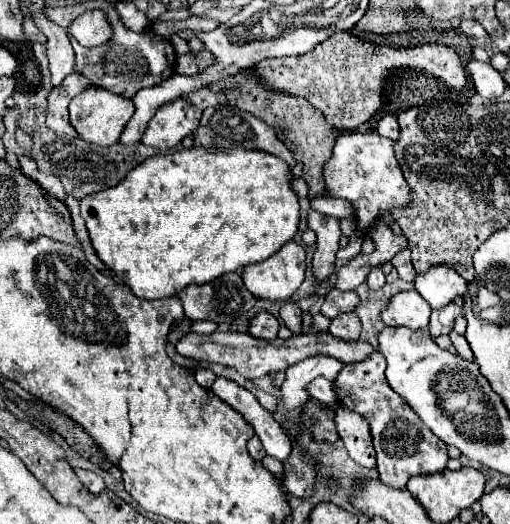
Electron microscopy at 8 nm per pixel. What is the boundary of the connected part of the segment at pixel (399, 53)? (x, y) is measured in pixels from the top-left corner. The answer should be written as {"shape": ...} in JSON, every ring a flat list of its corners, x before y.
{"shape":[[336,31,330,39,322,41,306,55,262,61,254,67,254,73,274,91,308,99,316,109,326,115,326,121,332,123,330,127,352,131,376,113,382,103,386,79,396,67,420,69,428,75,442,79,448,87,464,87,468,81,458,53,450,47,434,43,414,49,392,49,362,43,346,31]]}

